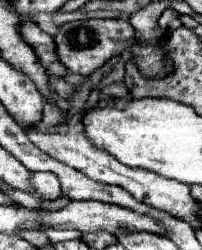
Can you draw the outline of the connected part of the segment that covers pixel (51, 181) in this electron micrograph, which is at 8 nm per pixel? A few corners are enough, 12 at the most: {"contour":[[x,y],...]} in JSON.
{"contour":[[33,172],[31,184],[43,200],[63,196],[53,172]]}

